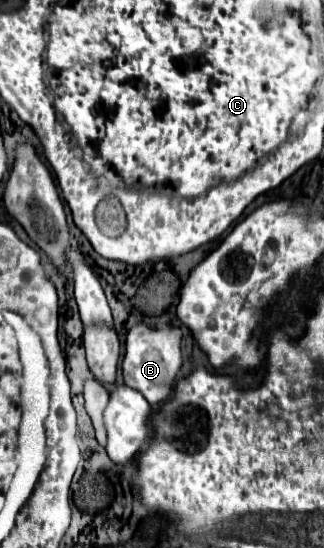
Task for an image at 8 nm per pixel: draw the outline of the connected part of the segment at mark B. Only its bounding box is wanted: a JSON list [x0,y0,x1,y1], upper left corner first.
[122,323,182,405]

